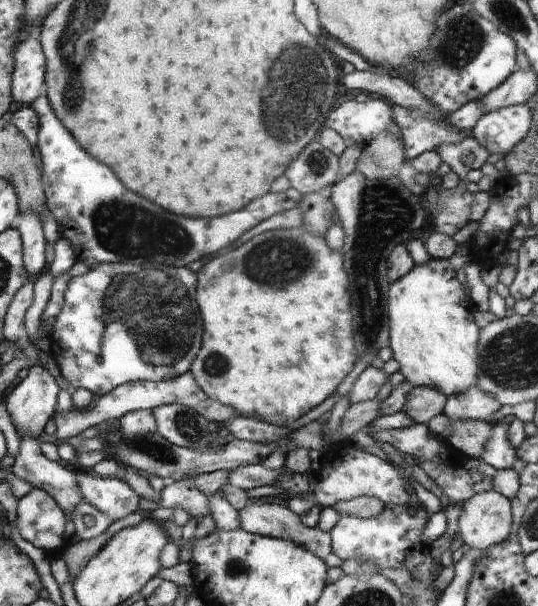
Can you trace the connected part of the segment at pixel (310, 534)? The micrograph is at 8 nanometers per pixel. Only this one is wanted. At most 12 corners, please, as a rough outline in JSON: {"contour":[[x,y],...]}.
{"contour":[[287,505],[243,507],[241,529],[291,539],[323,560],[330,533],[306,527]]}

